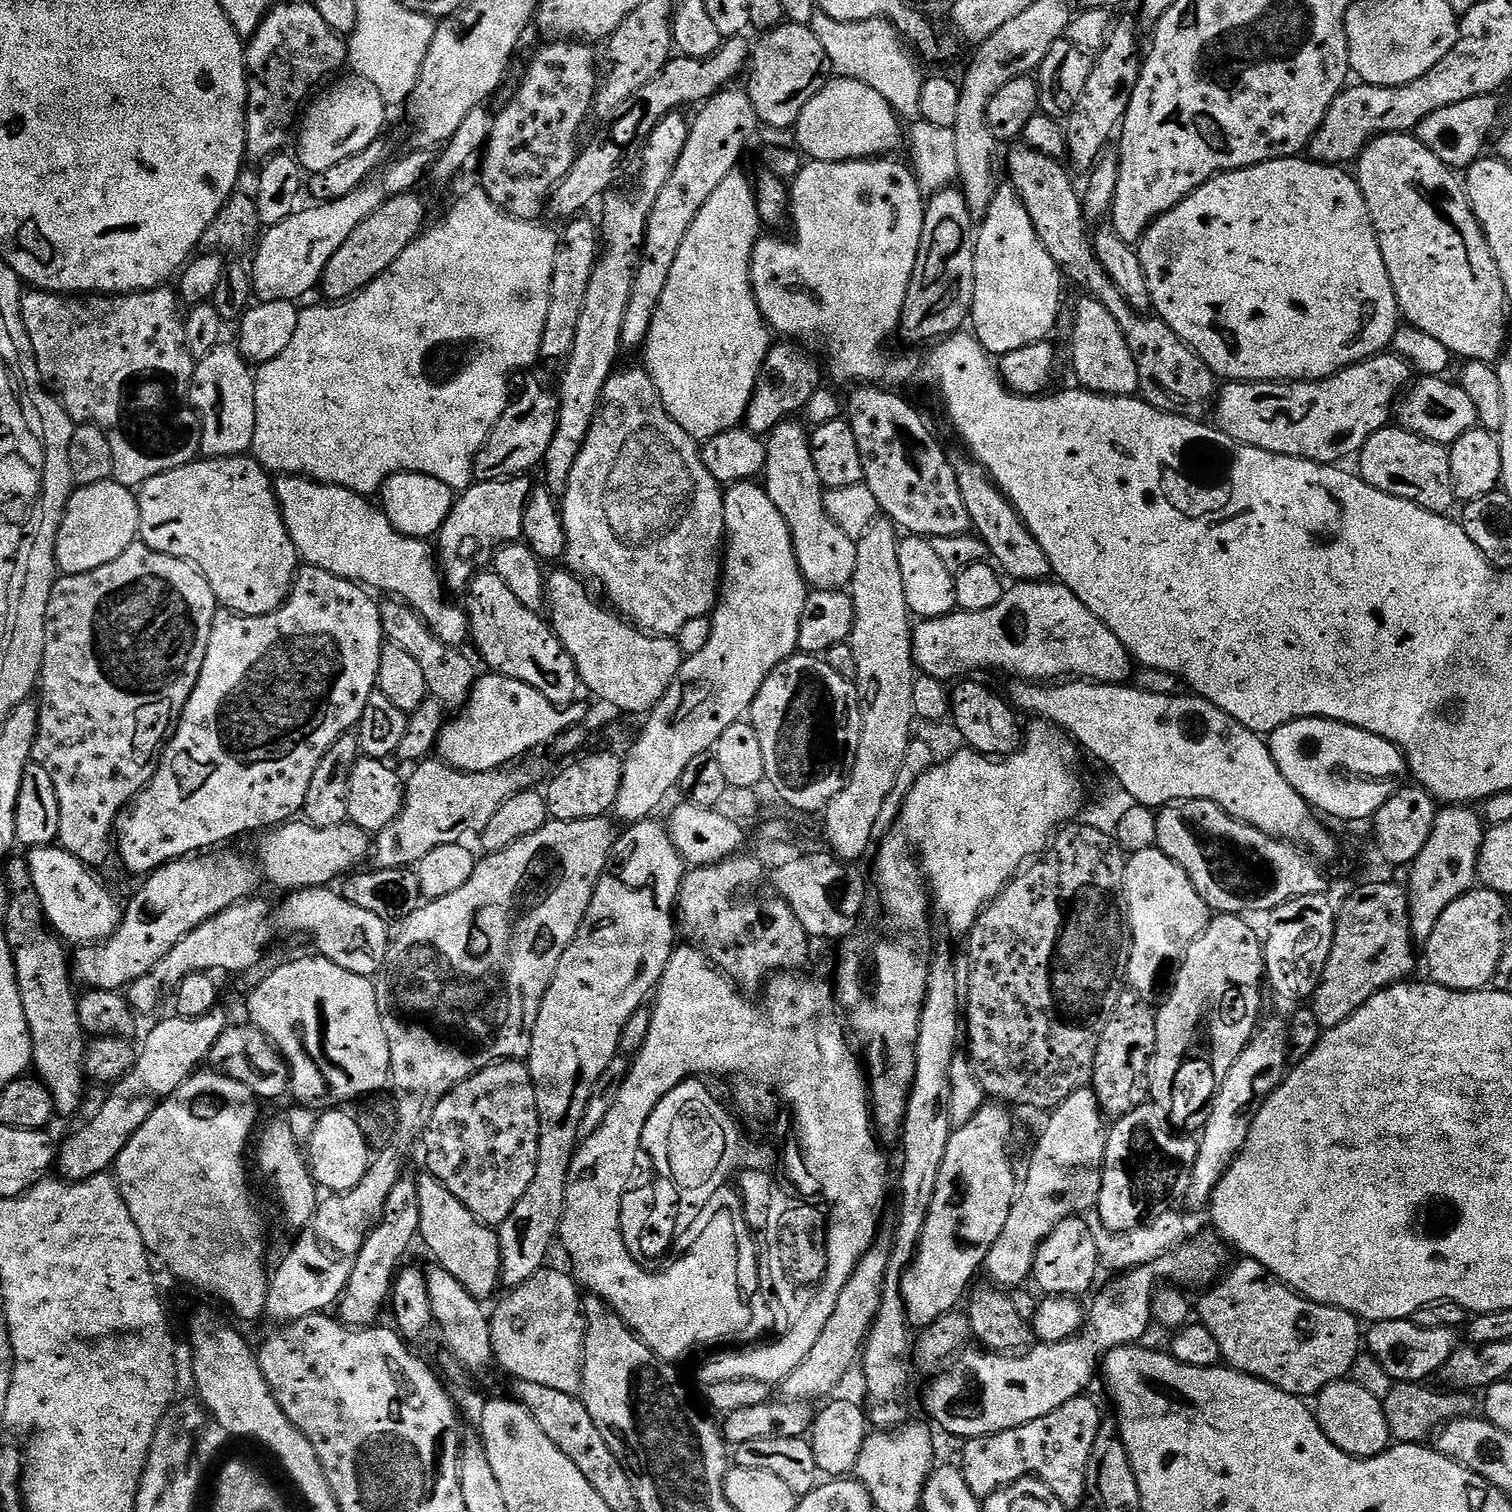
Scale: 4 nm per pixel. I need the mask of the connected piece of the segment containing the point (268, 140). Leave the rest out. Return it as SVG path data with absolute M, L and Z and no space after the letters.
M280 2L267 12L244 50L244 67L248 74L244 147L249 161L263 162L283 149L280 147L287 142L288 131L291 128L293 131L314 89L323 85L333 74L339 73L339 68L345 67L347 59L348 47L345 41L333 28L326 26L322 14L318 14L311 3Z

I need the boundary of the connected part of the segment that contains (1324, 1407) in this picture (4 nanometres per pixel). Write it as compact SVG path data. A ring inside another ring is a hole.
M1351 1378L1336 1380L1318 1393L1314 1400L1314 1415L1320 1429L1342 1450L1351 1456L1367 1458L1388 1451L1392 1434L1387 1426L1382 1401L1367 1393Z

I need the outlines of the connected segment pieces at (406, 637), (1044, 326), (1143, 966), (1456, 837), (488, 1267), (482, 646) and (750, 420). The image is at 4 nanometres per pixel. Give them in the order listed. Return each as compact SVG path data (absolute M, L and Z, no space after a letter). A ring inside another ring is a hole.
M390 600L380 610L380 620L383 622L385 637L406 650L418 666L422 667L429 695L439 703L453 708L463 707L468 701L472 687L478 679L478 671L471 658L466 656L463 649L446 645L432 632L430 625L423 617L410 608L407 603ZM400 603L400 604L398 604ZM450 705L450 706L449 706Z
M1004 182L997 187L989 208L979 221L974 239L974 298L970 328L984 351L999 358L1010 350L1018 350L1022 346L1036 344L1045 339L1060 314L1062 270L1054 262L1054 258L1050 258L1046 246L1042 246L1034 230L1034 222L1030 222L1030 214L1026 214L1022 198L1018 198L1011 184Z
M1155 846L1138 849L1127 857L1122 900L1126 905L1126 928L1132 931L1132 949L1128 956L1126 952L1128 980L1140 991L1137 993L1148 994L1144 992L1155 986L1156 975L1164 964L1175 956L1183 957L1188 945L1207 930L1210 909L1184 867Z
M1444 806L1436 813L1430 838L1422 846L1421 853L1412 861L1406 883L1408 913L1412 923L1412 935L1417 941L1427 942L1442 910L1450 906L1466 892L1471 892L1477 883L1476 863L1484 841L1486 824L1472 806Z
M424 1170L421 1176L415 1177L420 1195L420 1230L419 1239L424 1239L426 1247L432 1251L437 1265L466 1289L471 1296L485 1298L497 1287L501 1287L500 1279L500 1237L489 1225L481 1222L442 1182L438 1182L432 1173Z
M484 570L471 581L467 589L468 622L471 643L476 643L480 656L489 664L493 673L520 680L538 689L552 704L567 706L573 703L576 687L582 681L576 675L572 655L564 649L564 643L556 637L547 623L536 617L533 609L522 606L518 598L504 584L495 571ZM488 571L488 572L484 572Z
M782 340L779 341L780 344L776 345L776 343L769 349L768 351L768 355L765 356L765 369L768 371L768 369L770 369L770 381L764 383L764 381L757 387L757 389L754 391L751 399L748 402L748 408L745 412L744 415L744 422L745 425L747 426L749 431L752 431L754 433L756 433L756 435L762 436L768 433L771 433L772 429L775 428L779 423L781 423L786 417L789 417L790 415L793 415L794 411L800 409L800 411L804 408L807 407L808 405L808 400L810 397L813 396L813 394L815 394L815 392L819 391L821 389L822 384L820 384L821 380L822 380L822 374L824 375L823 369L819 368L818 365L814 364L811 360L810 357L808 356L804 356L797 348L796 343L794 343L793 341L790 340Z

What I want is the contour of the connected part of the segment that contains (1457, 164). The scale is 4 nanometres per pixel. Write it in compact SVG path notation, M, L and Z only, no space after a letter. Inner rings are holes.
M1495 95L1475 96L1466 98L1466 102L1454 102L1454 106L1442 106L1442 110L1434 110L1432 114L1426 114L1426 118L1422 118L1414 129L1414 135L1422 142L1422 146L1426 146L1426 150L1430 150L1430 154L1437 156L1447 168L1467 170L1481 159L1483 152L1480 151L1483 150L1488 135L1490 140L1501 123L1500 104L1496 99Z

